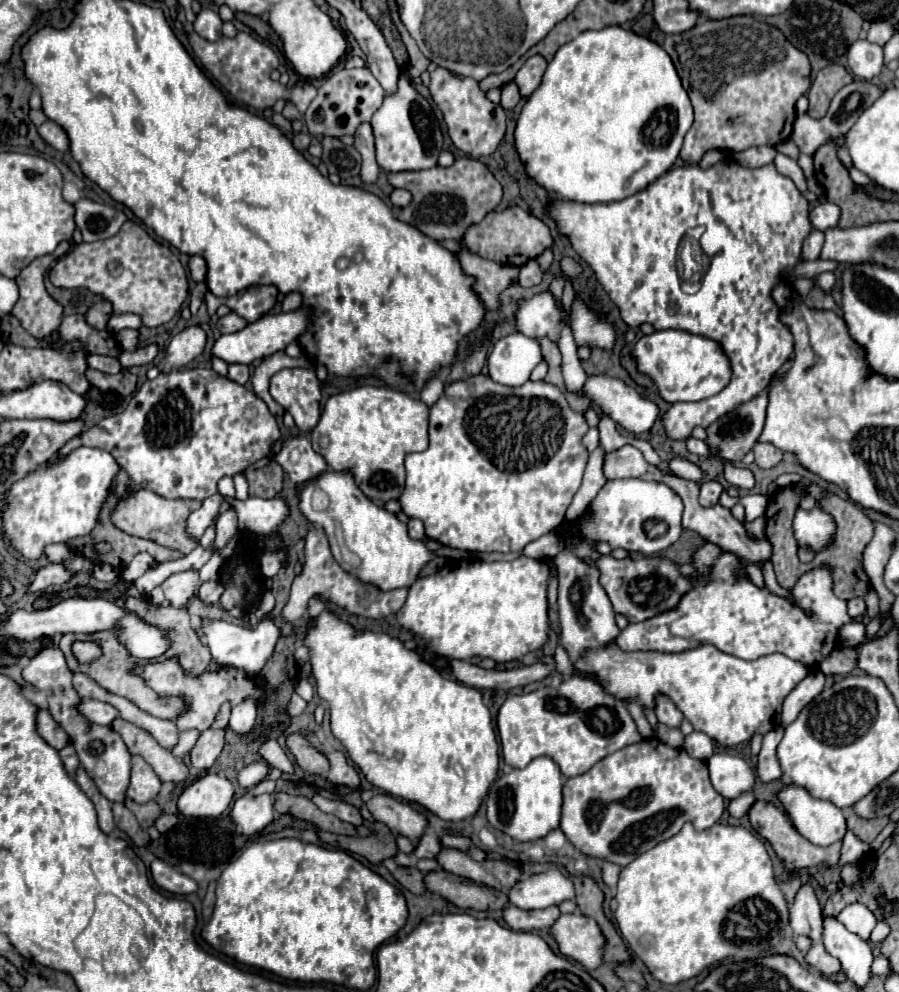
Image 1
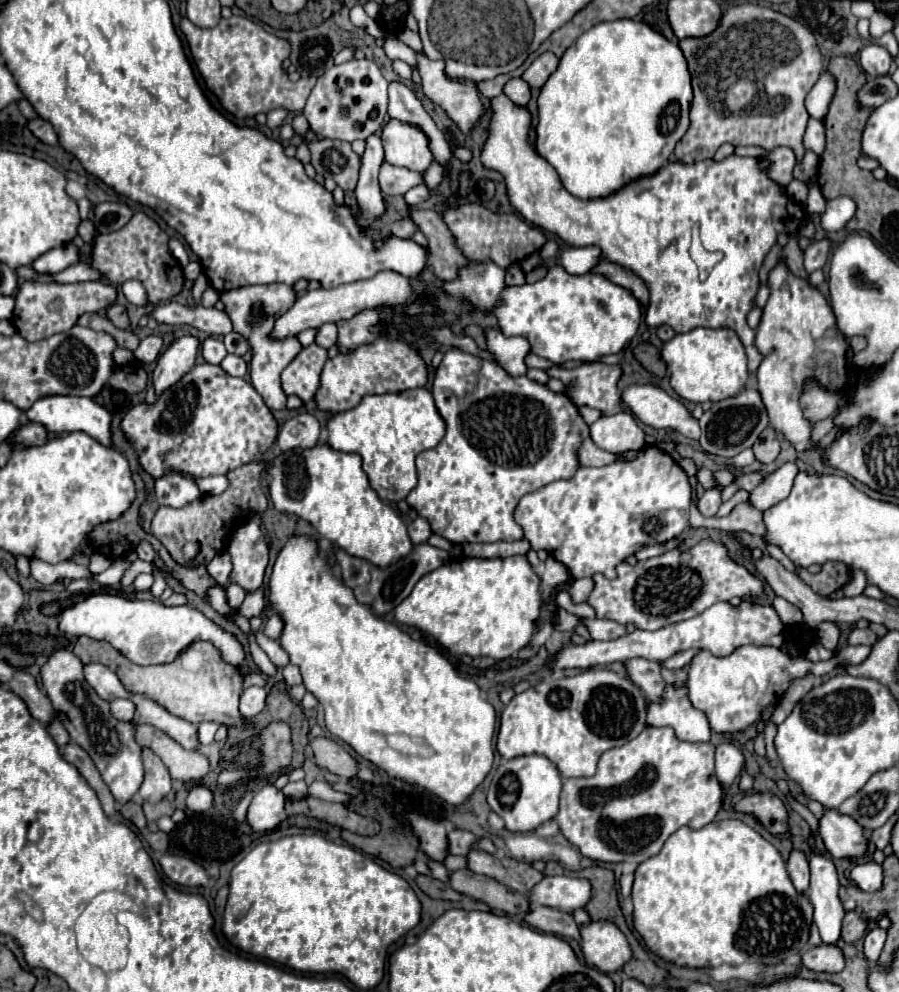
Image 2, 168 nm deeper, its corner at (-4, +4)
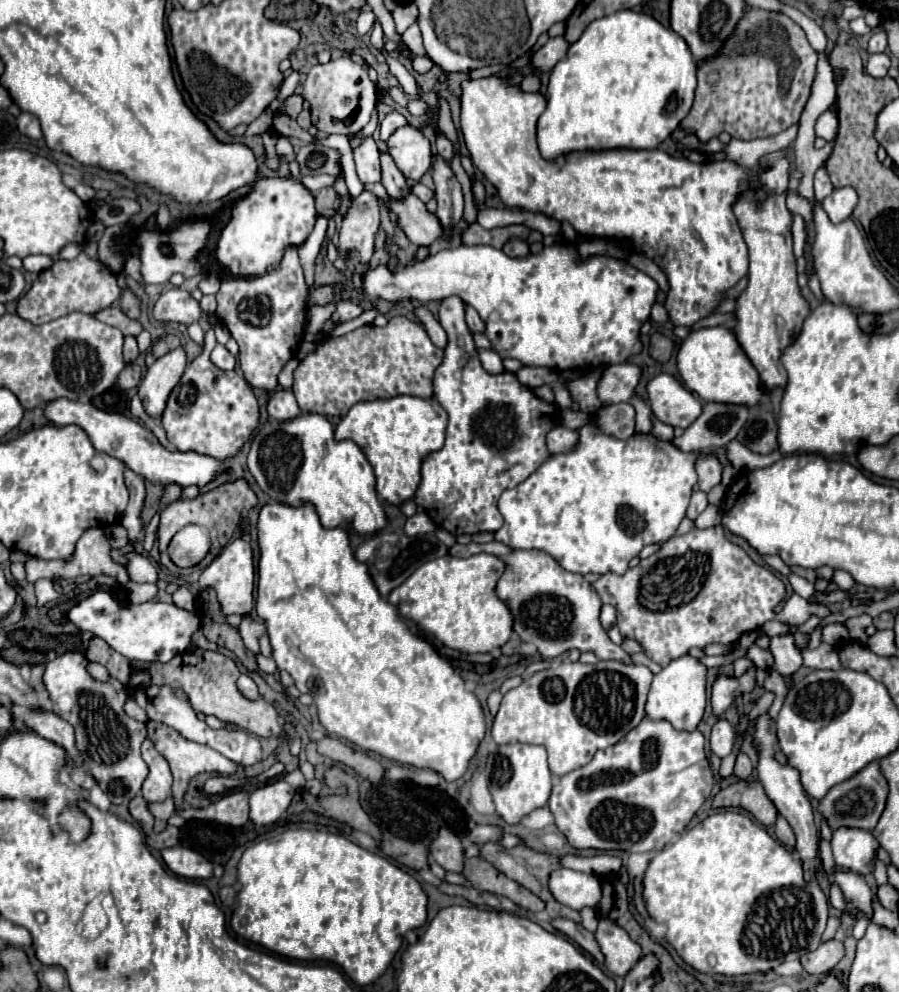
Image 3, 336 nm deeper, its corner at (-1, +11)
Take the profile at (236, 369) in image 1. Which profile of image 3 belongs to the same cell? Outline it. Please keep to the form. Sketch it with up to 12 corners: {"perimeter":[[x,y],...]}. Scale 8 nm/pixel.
{"perimeter":[[217,345],[211,353],[213,361],[223,371],[233,369],[235,355],[225,345]]}

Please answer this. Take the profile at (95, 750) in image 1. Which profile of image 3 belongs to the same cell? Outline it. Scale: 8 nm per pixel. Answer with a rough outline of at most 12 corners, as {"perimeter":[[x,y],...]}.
{"perimeter":[[69,651],[45,665],[51,711],[111,803],[141,791],[145,723],[127,689]]}

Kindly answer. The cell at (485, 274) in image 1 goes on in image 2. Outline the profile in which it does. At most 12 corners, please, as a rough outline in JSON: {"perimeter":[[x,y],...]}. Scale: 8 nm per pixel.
{"perimeter":[[410,208],[410,220],[428,240],[428,268],[456,278],[468,258],[456,248],[442,216]]}

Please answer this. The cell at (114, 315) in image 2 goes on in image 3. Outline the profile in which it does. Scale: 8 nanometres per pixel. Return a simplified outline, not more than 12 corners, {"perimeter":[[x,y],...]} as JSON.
{"perimeter":[[125,291],[121,311],[129,319],[139,319],[139,299]]}

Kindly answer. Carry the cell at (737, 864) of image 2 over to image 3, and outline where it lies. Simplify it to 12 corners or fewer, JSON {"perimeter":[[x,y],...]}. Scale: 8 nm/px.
{"perimeter":[[749,817],[651,857],[649,917],[701,973],[821,945],[827,897]]}

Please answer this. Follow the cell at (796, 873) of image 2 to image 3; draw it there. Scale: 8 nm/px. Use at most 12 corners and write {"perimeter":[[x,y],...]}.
{"perimeter":[[777,817],[777,839],[793,849],[795,835],[785,817]]}

